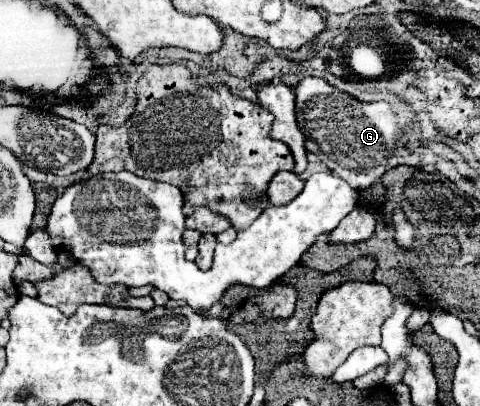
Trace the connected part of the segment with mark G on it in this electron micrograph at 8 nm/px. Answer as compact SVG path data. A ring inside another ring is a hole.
M306 75L300 79L300 83L294 87L296 95L296 123L300 125L300 131L304 131L304 145L308 151L320 157L320 161L338 177L348 181L352 187L372 187L376 181L382 179L382 175L388 169L388 157L394 153L396 139L398 139L398 113L392 109L388 101L374 101L364 103L356 97L338 91L334 85L330 85L322 77Z

